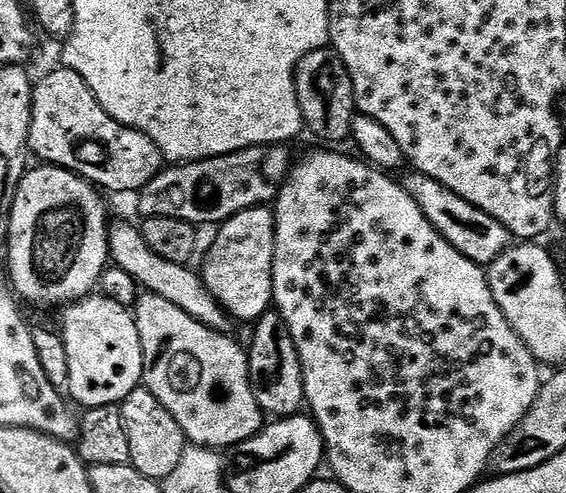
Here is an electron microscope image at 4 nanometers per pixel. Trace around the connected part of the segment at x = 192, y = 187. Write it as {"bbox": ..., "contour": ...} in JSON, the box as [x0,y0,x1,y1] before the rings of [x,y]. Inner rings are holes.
{"bbox":[160,147,256,225],"contour":[[[247,147],[213,159],[199,159],[197,163],[172,165],[161,170],[160,176],[164,183],[164,219],[180,219],[193,225],[219,225],[240,211],[256,207],[256,147]]]}

